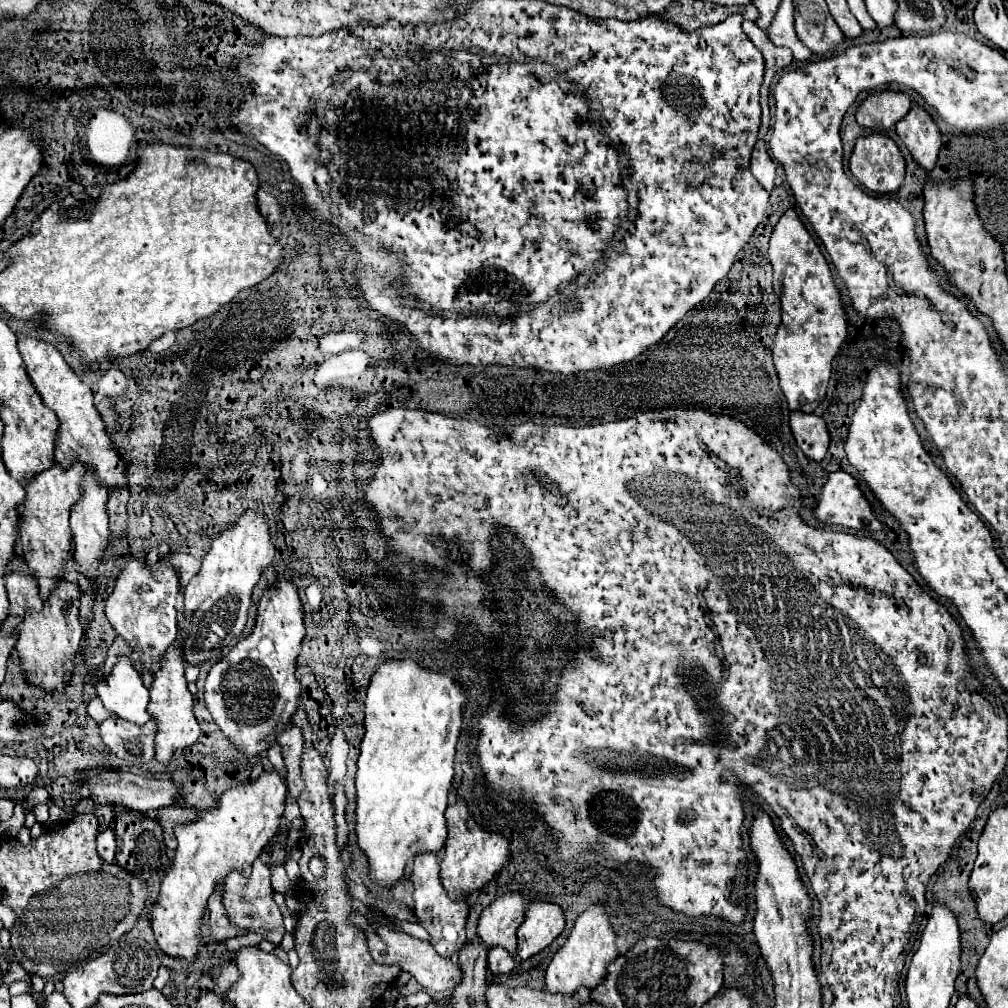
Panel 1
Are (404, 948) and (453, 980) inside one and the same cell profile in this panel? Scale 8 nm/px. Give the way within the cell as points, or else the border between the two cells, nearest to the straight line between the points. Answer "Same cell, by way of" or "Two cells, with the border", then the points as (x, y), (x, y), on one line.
Same cell, by way of (432, 960)

